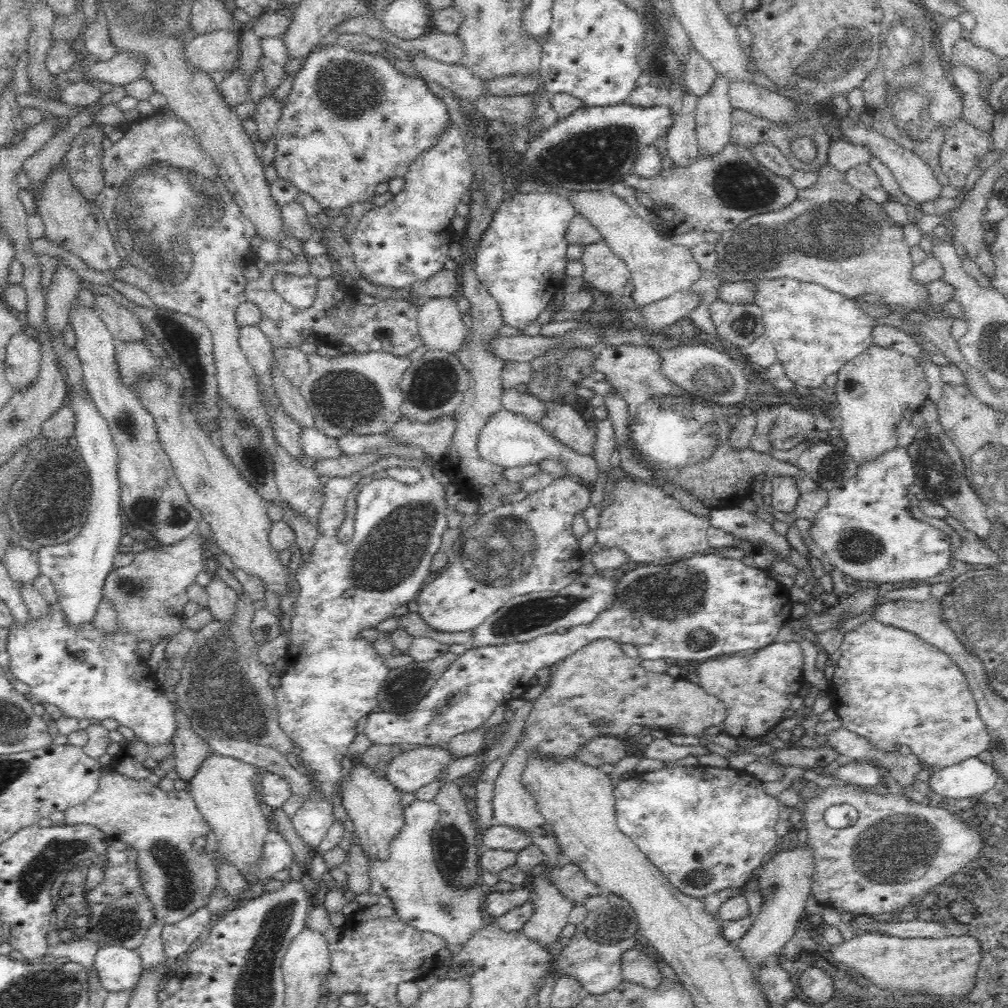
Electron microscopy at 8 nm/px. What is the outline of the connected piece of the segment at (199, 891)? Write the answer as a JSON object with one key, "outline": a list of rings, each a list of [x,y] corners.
{"outline":[[[102,769],[96,792],[83,803],[65,810],[65,818],[61,824],[94,826],[106,837],[112,836],[114,840],[122,841],[137,850],[137,868],[143,889],[153,904],[155,918],[165,925],[180,922],[196,909],[206,907],[212,891],[218,886],[216,862],[218,859],[225,861],[225,858],[219,849],[211,853],[202,853],[202,851],[192,848],[192,841],[199,837],[205,837],[211,831],[211,827],[198,810],[192,793],[185,789],[163,791],[158,786],[152,785],[148,779],[134,779]]]}

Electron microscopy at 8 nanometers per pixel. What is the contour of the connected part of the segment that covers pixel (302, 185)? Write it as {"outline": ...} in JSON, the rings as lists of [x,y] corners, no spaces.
{"outline":[[[326,44],[325,46],[314,47],[303,59],[301,68],[293,78],[290,92],[281,106],[281,115],[273,132],[276,139],[276,150],[274,155],[274,166],[278,178],[289,181],[299,193],[308,194],[325,212],[341,213],[343,208],[351,207],[356,203],[372,201],[375,194],[379,192],[378,184],[387,183],[392,178],[402,178],[408,171],[409,166],[427,148],[437,143],[437,138],[442,131],[445,131],[450,124],[449,112],[445,104],[437,96],[434,86],[429,85],[420,77],[410,77],[394,69],[394,65],[382,55],[375,53],[375,47],[371,53],[359,53],[358,50],[349,49],[342,45]]]}

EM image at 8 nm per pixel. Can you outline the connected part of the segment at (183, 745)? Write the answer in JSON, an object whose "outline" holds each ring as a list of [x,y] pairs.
{"outline":[[[178,703],[173,704],[176,717],[176,734],[172,740],[174,745],[175,771],[186,784],[196,774],[198,768],[206,762],[206,758],[212,754],[212,749],[191,728],[190,720],[181,710]]]}

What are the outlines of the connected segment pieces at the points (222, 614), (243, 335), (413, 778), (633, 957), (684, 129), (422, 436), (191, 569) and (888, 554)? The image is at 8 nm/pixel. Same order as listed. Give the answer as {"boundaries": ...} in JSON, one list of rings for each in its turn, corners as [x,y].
{"boundaries":[[[[216,572],[205,586],[209,599],[207,607],[212,618],[224,623],[229,623],[235,613],[235,604],[238,600],[237,593]]],[[[258,325],[243,326],[239,331],[239,348],[250,365],[253,366],[258,379],[262,379],[268,405],[274,409],[284,409],[272,384],[271,368],[274,366],[274,348],[260,331]]],[[[422,745],[418,750],[406,750],[392,758],[387,775],[398,792],[412,792],[430,782],[436,781],[442,769],[453,761],[447,746]]],[[[643,948],[627,950],[621,954],[623,980],[655,989],[664,978],[653,956]]],[[[684,94],[677,106],[673,126],[667,132],[667,154],[674,165],[690,164],[698,155],[695,110],[699,96]]],[[[448,414],[434,422],[422,424],[421,422],[408,420],[402,416],[398,422],[384,432],[389,438],[395,438],[402,444],[419,446],[424,454],[434,462],[443,461],[448,446],[455,433],[455,416]]],[[[194,532],[176,544],[136,553],[129,565],[113,568],[105,578],[102,597],[110,601],[116,611],[117,628],[128,631],[136,637],[136,642],[148,640],[152,649],[163,638],[177,635],[184,626],[182,612],[189,601],[187,588],[196,583],[196,576],[204,571],[202,549],[206,542],[208,538]]],[[[897,446],[876,460],[858,466],[854,478],[827,491],[828,503],[814,516],[807,533],[822,548],[834,569],[841,572],[840,576],[860,586],[876,587],[892,582],[905,586],[930,583],[932,578],[937,578],[949,567],[952,559],[950,537],[940,529],[914,518],[910,512],[907,488],[914,482],[913,460],[905,448]]]]}

